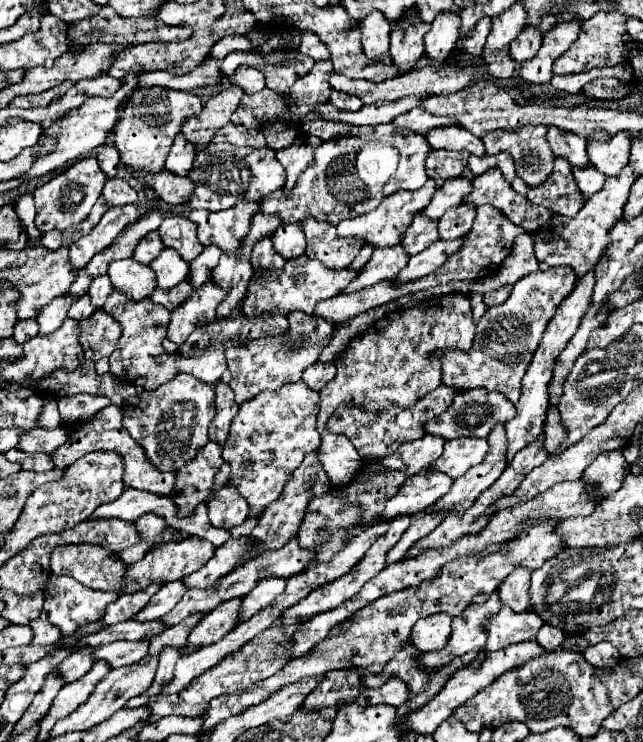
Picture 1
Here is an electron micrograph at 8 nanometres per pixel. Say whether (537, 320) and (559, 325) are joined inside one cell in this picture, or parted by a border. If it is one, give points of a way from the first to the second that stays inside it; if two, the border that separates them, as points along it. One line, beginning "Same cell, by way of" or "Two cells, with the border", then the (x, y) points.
Two cells, with the border (531, 360), (535, 351), (539, 348), (545, 329), (548, 327), (549, 321), (555, 316), (558, 306), (574, 289)

